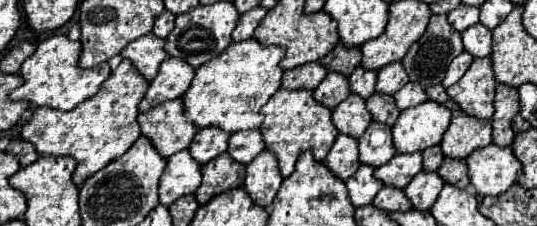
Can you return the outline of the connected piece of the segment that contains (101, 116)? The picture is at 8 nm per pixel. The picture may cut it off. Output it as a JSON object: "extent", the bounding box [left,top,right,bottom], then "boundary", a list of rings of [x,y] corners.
{"extent":[20,59,148,187],"boundary":[[[122,59],[122,63],[110,73],[98,93],[86,99],[72,111],[58,111],[52,107],[38,107],[32,119],[22,127],[20,139],[32,143],[40,155],[68,155],[76,161],[76,169],[72,173],[72,181],[80,187],[88,177],[106,167],[110,161],[120,159],[132,143],[140,137],[140,129],[136,123],[138,103],[146,95],[148,81],[134,71],[130,61]]]}

